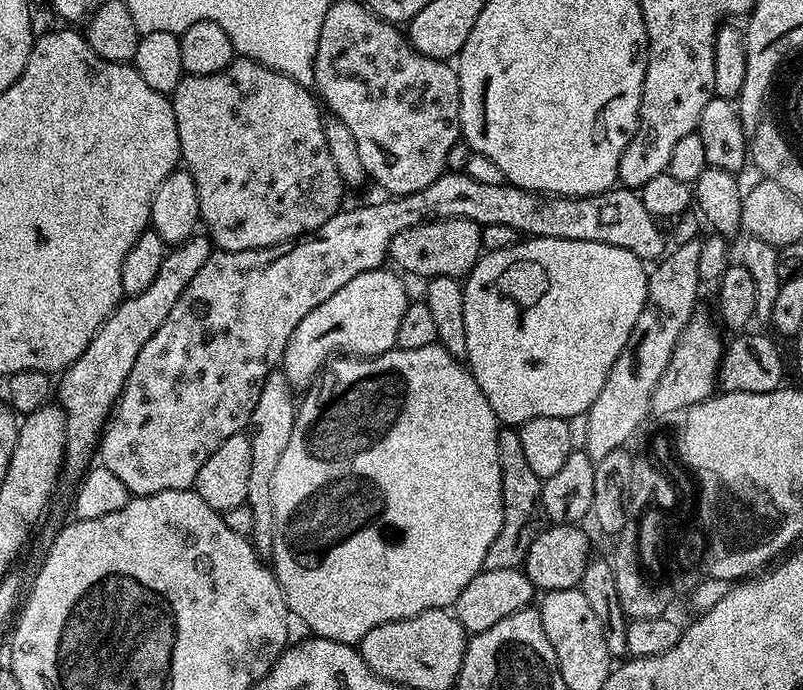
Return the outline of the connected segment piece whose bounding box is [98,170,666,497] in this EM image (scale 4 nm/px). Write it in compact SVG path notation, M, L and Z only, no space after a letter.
M445 170L437 180L430 182L430 186L426 186L426 190L418 190L414 194L406 194L405 196L383 198L384 200L378 201L377 204L368 204L365 208L352 208L349 212L341 210L329 218L318 230L309 232L306 236L299 236L297 240L287 240L284 244L275 244L269 248L255 248L241 252L213 251L212 256L206 258L206 266L202 266L202 270L198 270L198 274L194 274L194 278L190 278L190 286L186 286L186 290L182 290L182 298L178 298L178 302L174 302L174 310L170 310L166 322L162 322L162 326L158 326L158 334L154 334L154 338L150 338L150 342L146 342L146 346L142 346L142 354L138 354L138 362L134 362L134 370L130 370L130 378L126 382L124 392L114 409L114 415L107 421L99 439L98 460L102 467L114 473L126 485L133 497L149 496L166 490L191 489L198 478L198 470L202 470L206 458L210 458L210 454L214 454L214 450L218 450L218 446L222 446L222 442L226 442L226 438L241 435L248 428L250 414L254 414L254 406L258 406L258 394L262 394L262 386L268 375L277 371L278 365L283 361L284 351L290 342L290 334L294 334L294 330L298 330L298 322L302 322L302 318L306 318L306 314L310 314L310 310L322 306L322 302L326 302L326 298L330 298L330 294L338 294L338 290L342 290L342 286L346 286L346 282L350 282L350 278L358 278L358 274L381 267L389 259L388 251L390 250L390 242L394 242L394 234L402 234L402 230L406 230L410 226L418 226L431 220L462 218L481 226L486 224L510 226L517 234L523 234L528 238L545 236L546 238L570 238L582 242L602 242L630 250L630 254L634 254L639 260L645 262L659 261L665 255L664 236L660 233L659 226L656 225L659 224L657 217L652 216L650 210L646 210L646 206L642 206L639 195L631 188L617 186L611 192L603 192L597 196L553 196L546 192L531 192L507 182L498 186L486 186L482 182L470 178L467 171L452 171Z

